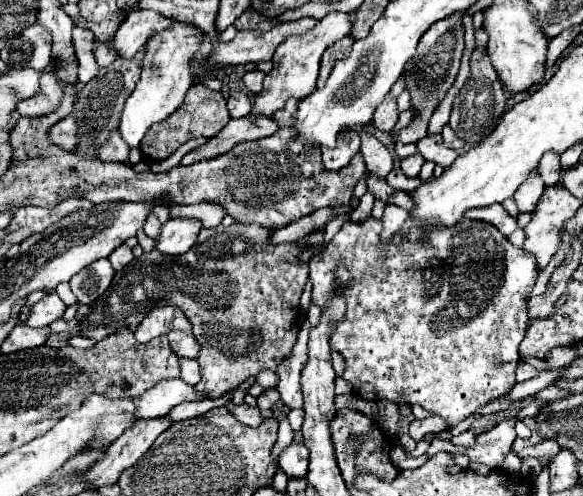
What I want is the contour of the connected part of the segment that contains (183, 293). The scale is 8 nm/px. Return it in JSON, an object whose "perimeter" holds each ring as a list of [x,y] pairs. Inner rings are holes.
{"perimeter":[[[231,224],[231,226],[227,226],[227,228],[225,228],[225,226],[217,226],[217,228],[211,228],[211,230],[205,230],[205,228],[203,228],[203,232],[199,232],[199,236],[197,236],[197,242],[193,244],[193,248],[191,248],[185,256],[163,256],[161,252],[155,252],[155,250],[145,252],[141,258],[135,258],[127,268],[123,268],[121,272],[115,272],[115,278],[113,278],[111,286],[109,286],[95,302],[91,302],[91,304],[87,304],[87,306],[85,306],[85,304],[79,304],[77,314],[75,314],[75,320],[79,322],[81,336],[99,342],[99,340],[103,340],[107,334],[119,330],[121,326],[137,326],[137,324],[147,316],[147,312],[151,312],[153,308],[159,308],[161,304],[171,304],[171,306],[177,306],[177,308],[183,310],[185,318],[193,324],[193,334],[195,334],[195,338],[197,338],[199,344],[201,344],[201,352],[199,352],[197,360],[199,360],[199,364],[203,364],[203,380],[201,380],[201,382],[197,384],[197,388],[195,388],[197,392],[203,392],[207,398],[213,400],[213,398],[219,398],[219,396],[223,396],[223,394],[235,390],[239,384],[243,384],[247,378],[255,376],[255,374],[257,374],[259,370],[263,370],[263,368],[275,370],[275,368],[291,354],[291,348],[293,348],[295,342],[297,342],[297,332],[299,332],[299,298],[301,298],[303,286],[305,286],[305,282],[307,282],[309,268],[307,268],[305,264],[299,264],[297,258],[295,258],[303,248],[299,248],[297,244],[277,244],[277,246],[271,246],[271,244],[267,242],[267,238],[269,238],[271,232],[273,232],[273,230],[259,228],[259,226],[255,226],[255,224]]]}

